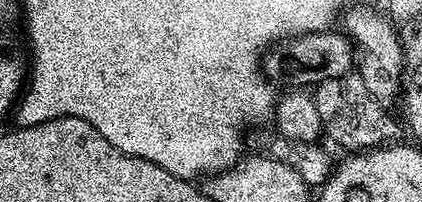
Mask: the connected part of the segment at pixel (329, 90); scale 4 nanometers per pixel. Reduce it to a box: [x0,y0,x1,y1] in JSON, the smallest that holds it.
[313,71,401,152]

